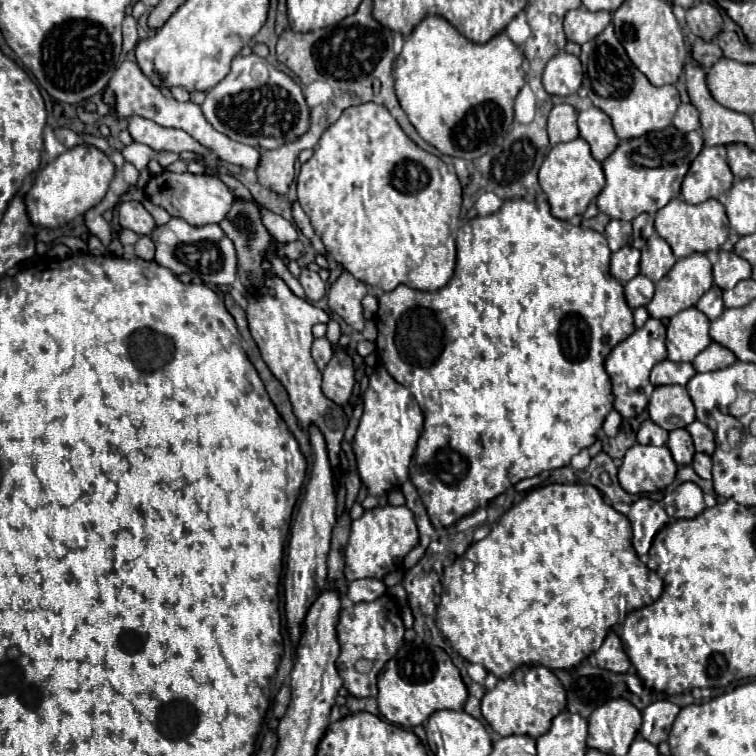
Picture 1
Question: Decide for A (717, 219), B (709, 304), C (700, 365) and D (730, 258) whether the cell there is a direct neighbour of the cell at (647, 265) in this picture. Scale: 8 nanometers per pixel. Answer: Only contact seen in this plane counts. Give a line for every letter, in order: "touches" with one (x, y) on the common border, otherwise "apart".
A: touches (668, 244)
B: apart
C: apart
D: apart

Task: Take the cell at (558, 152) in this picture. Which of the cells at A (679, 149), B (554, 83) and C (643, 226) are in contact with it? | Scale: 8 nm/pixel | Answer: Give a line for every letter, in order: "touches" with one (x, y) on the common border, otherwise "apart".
A: touches (605, 181)
B: apart
C: apart

